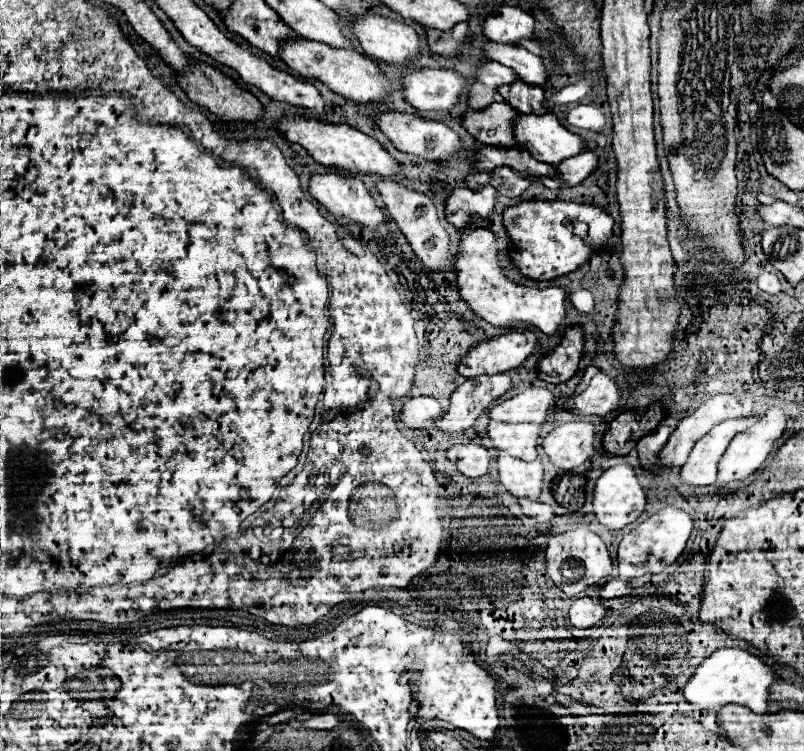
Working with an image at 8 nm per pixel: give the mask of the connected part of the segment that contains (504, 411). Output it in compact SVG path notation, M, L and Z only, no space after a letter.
M532 387L494 405L488 417L500 423L544 423L552 403L554 395L548 389Z

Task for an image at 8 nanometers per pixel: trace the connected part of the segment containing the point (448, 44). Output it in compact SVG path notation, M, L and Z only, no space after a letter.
M460 23L448 31L426 29L428 47L432 53L438 53L442 57L452 57L452 55L456 55L458 47L466 39L466 31L468 31L468 23Z

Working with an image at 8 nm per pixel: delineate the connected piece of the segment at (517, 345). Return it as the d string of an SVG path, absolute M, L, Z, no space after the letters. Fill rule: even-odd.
M524 329L508 331L504 335L478 341L470 347L462 361L458 361L458 373L464 377L494 375L518 367L536 349L536 335Z

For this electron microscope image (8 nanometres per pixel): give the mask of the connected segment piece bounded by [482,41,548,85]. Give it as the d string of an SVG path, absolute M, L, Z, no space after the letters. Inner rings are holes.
M488 41L482 45L482 51L488 59L510 67L524 83L542 85L548 79L542 59L520 45L500 45L500 43Z

